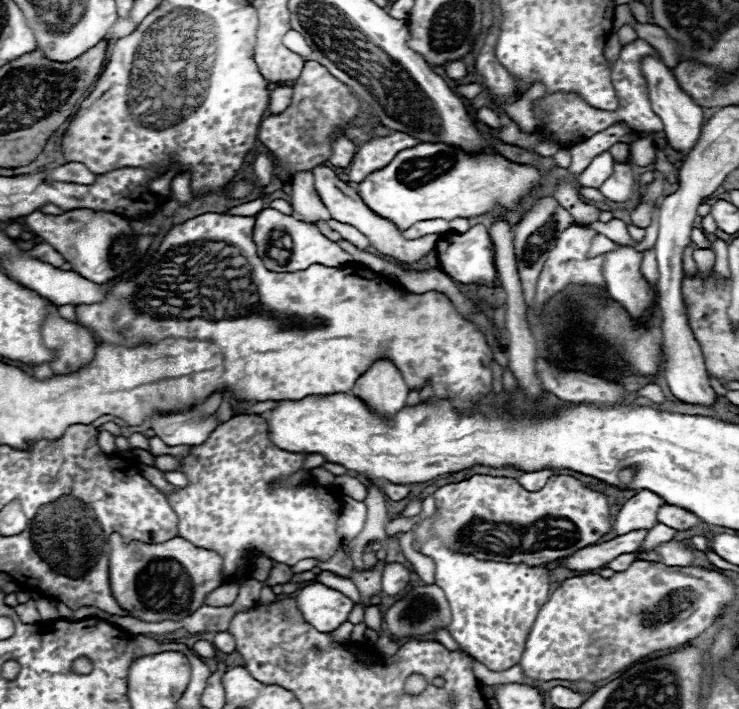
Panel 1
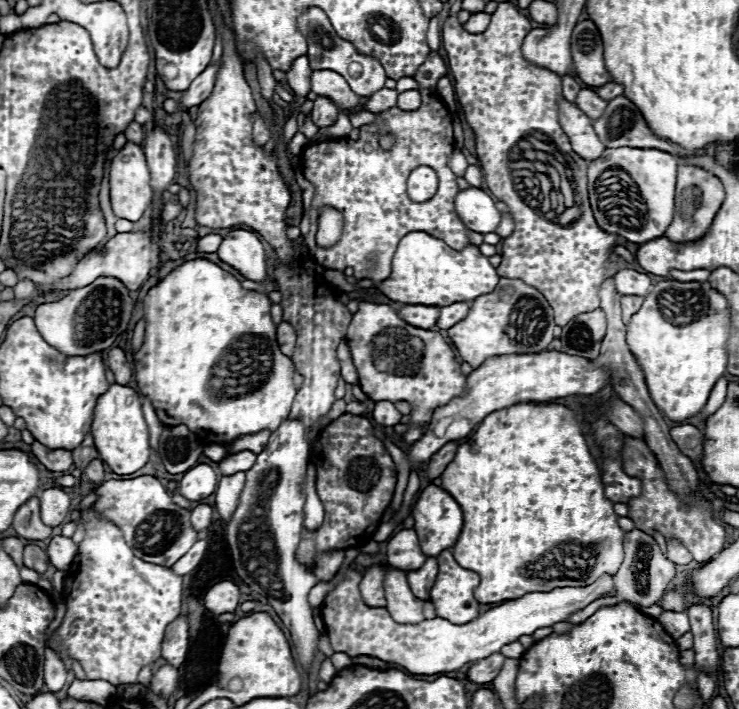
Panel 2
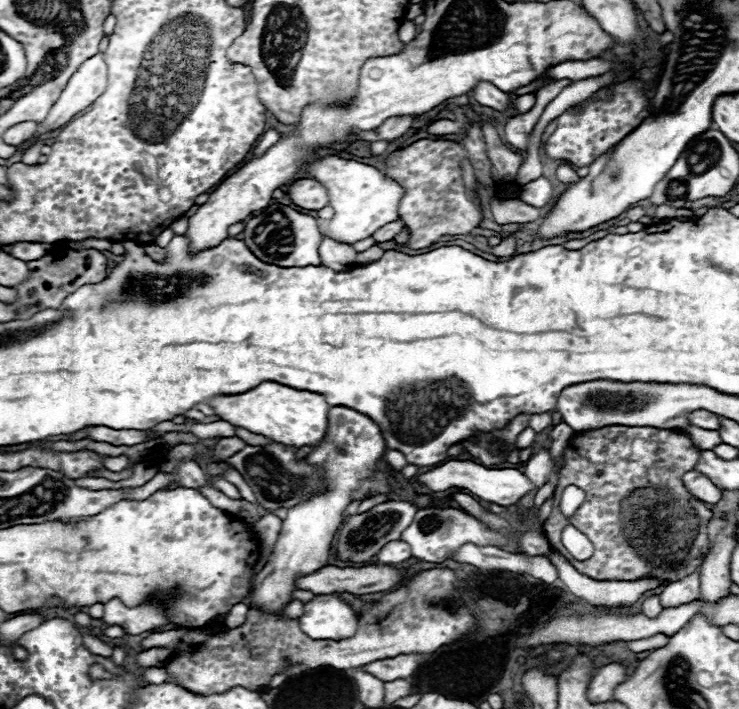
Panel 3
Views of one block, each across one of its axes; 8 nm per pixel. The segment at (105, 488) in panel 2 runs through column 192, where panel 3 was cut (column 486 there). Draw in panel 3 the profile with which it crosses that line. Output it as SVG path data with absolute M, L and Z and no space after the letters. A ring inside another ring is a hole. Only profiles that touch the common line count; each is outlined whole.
M424 508L424 510L418 510L412 526L408 526L408 530L404 530L400 538L412 546L412 556L418 560L424 560L424 562L444 562L462 544L468 544L468 542L480 544L480 546L492 544L492 546L504 548L512 540L506 534L498 534L498 532L488 530L474 516L470 516L462 510L456 510L456 508Z

